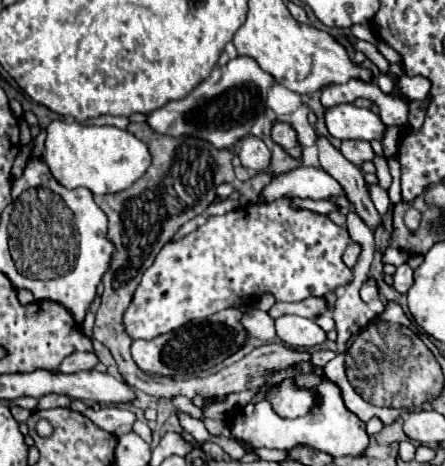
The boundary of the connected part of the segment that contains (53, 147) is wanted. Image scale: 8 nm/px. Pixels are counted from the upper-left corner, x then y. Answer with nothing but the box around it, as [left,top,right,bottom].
[44,120,150,194]

